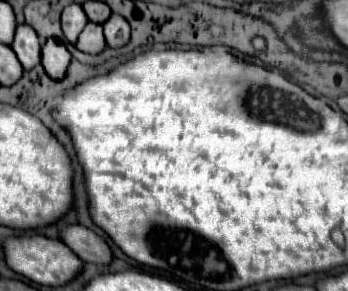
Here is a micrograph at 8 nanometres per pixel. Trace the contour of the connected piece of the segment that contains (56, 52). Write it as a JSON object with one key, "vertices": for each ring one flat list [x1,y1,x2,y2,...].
{"vertices":[[46,39,46,43,42,45,42,65,50,77,62,79,70,59,72,59,72,55,68,53,68,49,64,47,62,41]]}

